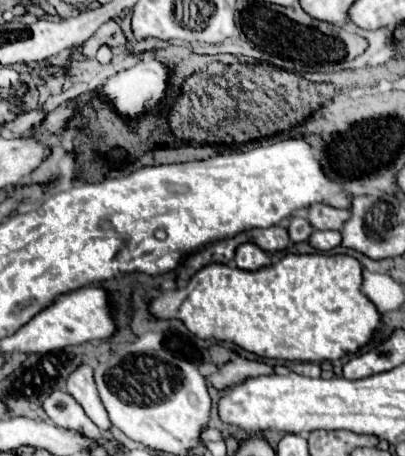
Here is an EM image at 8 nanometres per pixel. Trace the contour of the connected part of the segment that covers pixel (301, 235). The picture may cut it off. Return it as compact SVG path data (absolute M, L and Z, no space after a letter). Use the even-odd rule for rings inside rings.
M293 216L291 218L291 224L289 224L289 236L293 242L305 242L313 232L313 226L309 226L309 222L305 218L297 218Z

